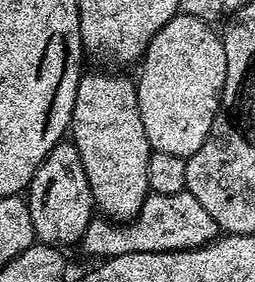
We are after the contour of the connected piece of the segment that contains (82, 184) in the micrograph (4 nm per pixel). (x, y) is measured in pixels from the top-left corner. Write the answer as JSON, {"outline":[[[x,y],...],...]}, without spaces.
{"outline":[[[71,140],[59,141],[50,155],[46,155],[38,171],[34,171],[32,182],[26,190],[26,200],[39,244],[65,247],[79,243],[86,227],[94,220],[94,206],[90,179],[86,179],[82,159]]]}

